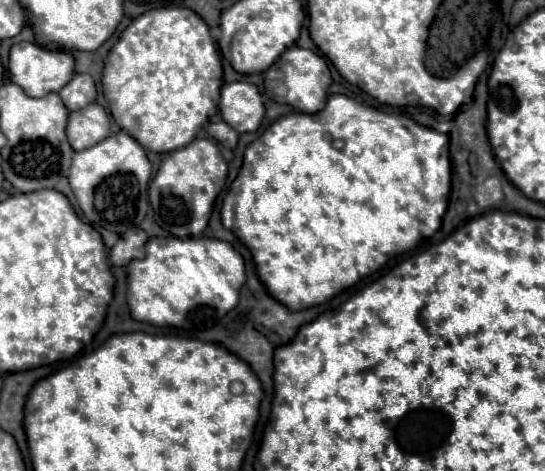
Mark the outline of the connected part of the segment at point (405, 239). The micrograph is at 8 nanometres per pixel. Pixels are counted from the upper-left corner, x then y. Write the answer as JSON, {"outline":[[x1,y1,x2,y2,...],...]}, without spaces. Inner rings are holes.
{"outline":[[331,95,325,109,319,111,317,115,289,113,289,115,277,119,275,123,271,123,267,127,267,131,247,147,241,171,239,171,237,179,231,183,231,189,229,189,233,199,235,199,231,231,249,247,257,275,265,283,267,291,277,301,281,301,285,307,289,307,291,311,303,311,307,307,325,303,327,299,335,297,337,293,341,293,347,287,353,287,361,277,367,277,367,275,373,275,375,271,379,271,391,255,401,255,405,251,415,249,417,243,421,241,421,237,423,239,430,238,437,229,440,229,448,207,451,176,452,163,449,161,449,137,447,135,443,135,435,129,423,127,423,125,415,123,413,119,409,119,404,114,385,113,383,109,373,109,373,107,361,105,355,99,349,99,345,95]]}

